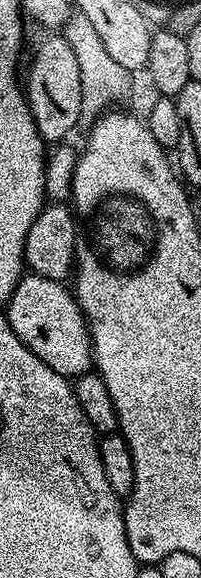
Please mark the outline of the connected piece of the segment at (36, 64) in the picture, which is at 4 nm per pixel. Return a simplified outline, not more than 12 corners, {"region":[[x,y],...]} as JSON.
{"region":[[63,34],[37,45],[26,94],[45,144],[82,122],[82,72]]}

